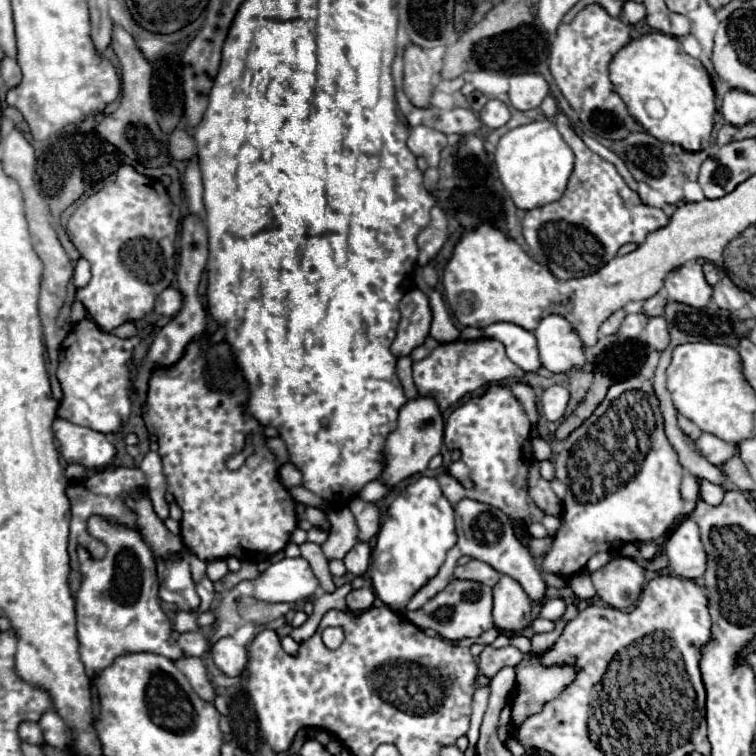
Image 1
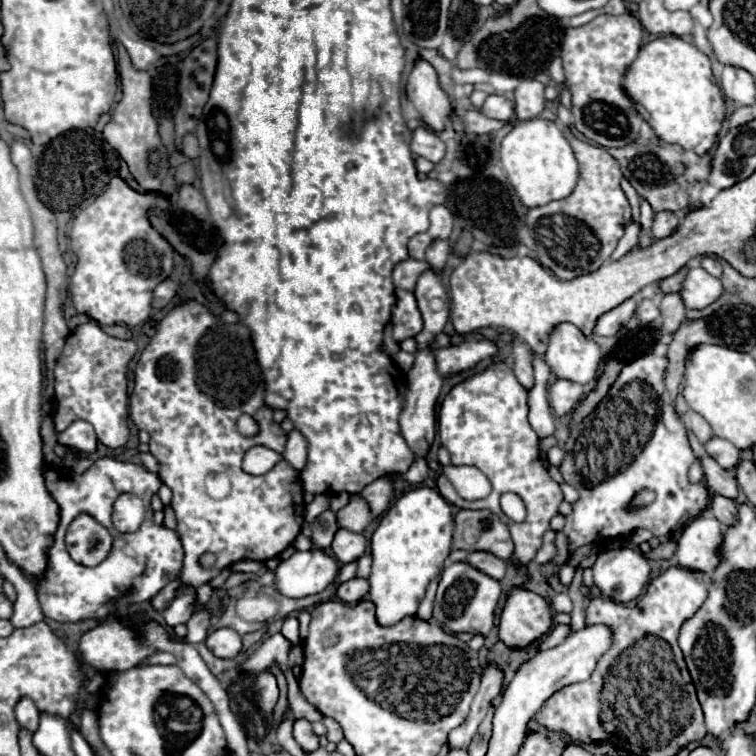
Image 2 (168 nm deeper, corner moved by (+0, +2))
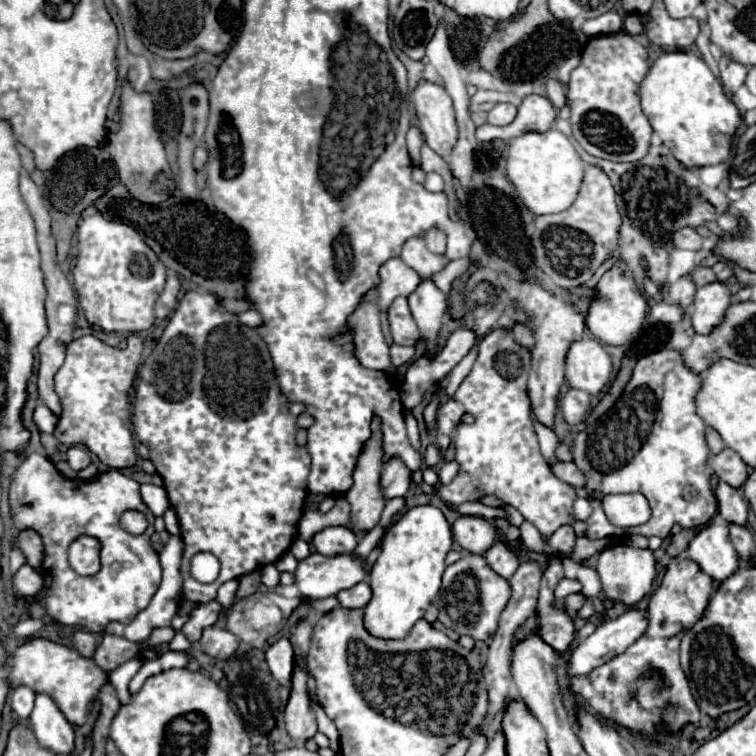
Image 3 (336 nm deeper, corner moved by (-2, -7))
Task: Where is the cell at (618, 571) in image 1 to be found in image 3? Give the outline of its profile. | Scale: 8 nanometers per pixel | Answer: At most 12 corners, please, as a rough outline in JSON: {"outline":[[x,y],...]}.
{"outline":[[613,546],[597,572],[611,602],[635,606],[653,584],[651,550]]}

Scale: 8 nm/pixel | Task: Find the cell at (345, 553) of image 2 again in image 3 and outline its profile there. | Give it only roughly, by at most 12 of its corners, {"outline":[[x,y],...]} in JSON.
{"outline":[[331,526],[315,534],[323,556],[353,554],[357,538],[347,526]]}

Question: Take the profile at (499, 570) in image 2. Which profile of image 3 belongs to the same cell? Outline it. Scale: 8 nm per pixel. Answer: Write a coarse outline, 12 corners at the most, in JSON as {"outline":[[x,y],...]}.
{"outline":[[503,542],[485,552],[493,572],[507,580],[519,566],[517,554]]}

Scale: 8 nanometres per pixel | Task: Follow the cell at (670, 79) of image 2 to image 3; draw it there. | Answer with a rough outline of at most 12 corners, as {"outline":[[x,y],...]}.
{"outline":[[663,52],[639,98],[683,166],[721,164],[741,114],[699,56]]}

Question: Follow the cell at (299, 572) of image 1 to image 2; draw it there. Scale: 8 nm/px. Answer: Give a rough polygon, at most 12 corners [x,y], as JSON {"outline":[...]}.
{"outline":[[295,551],[275,569],[287,597],[321,593],[339,565],[327,551]]}

